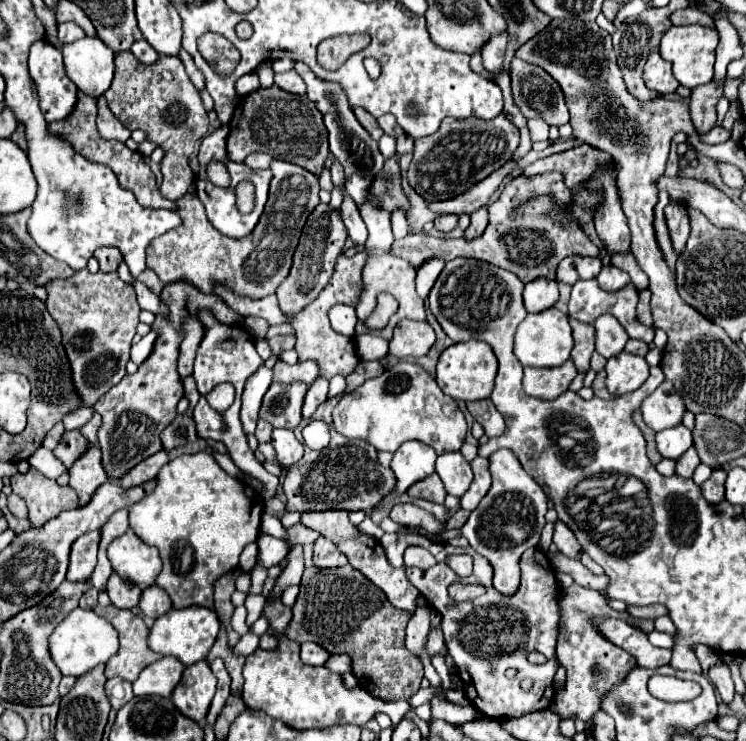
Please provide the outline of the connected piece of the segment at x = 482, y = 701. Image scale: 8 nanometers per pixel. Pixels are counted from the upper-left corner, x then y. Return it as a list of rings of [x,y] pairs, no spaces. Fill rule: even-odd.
[[[385,533],[381,545],[387,553],[389,563],[395,567],[403,565],[403,553],[409,545],[421,545],[429,549],[431,555],[437,559],[437,563],[427,571],[407,567],[407,579],[441,615],[447,653],[455,661],[467,699],[475,707],[479,707],[479,711],[483,711],[491,719],[503,719],[503,717],[509,719],[541,711],[551,705],[555,697],[553,675],[559,669],[555,647],[557,647],[559,621],[561,621],[561,607],[557,599],[561,595],[561,589],[557,585],[555,571],[545,553],[541,553],[537,547],[531,547],[521,555],[519,593],[515,593],[515,597],[503,597],[495,593],[495,589],[489,585],[489,581],[493,579],[491,563],[485,557],[479,557],[479,553],[473,547],[451,547],[449,543],[431,543],[429,539],[419,535],[395,535],[395,533]],[[455,553],[471,553],[473,573],[469,577],[459,577],[451,567],[447,567],[447,557]],[[453,581],[479,583],[487,591],[477,599],[457,603],[447,593],[447,587]],[[529,651],[543,653],[547,661],[543,665],[531,665],[527,661]],[[491,669],[495,669],[495,673],[491,673]],[[527,677],[533,679],[531,691],[521,689],[521,681]]]

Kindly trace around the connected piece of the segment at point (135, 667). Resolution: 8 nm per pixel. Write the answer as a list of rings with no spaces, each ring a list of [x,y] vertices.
[[[97,605],[93,611],[101,617],[105,617],[117,629],[119,641],[121,641],[119,653],[105,665],[105,675],[109,679],[121,677],[121,679],[127,679],[133,683],[147,665],[161,659],[161,655],[153,653],[147,645],[149,629],[141,617],[133,615],[131,611],[117,609],[113,605],[109,605],[109,607]]]

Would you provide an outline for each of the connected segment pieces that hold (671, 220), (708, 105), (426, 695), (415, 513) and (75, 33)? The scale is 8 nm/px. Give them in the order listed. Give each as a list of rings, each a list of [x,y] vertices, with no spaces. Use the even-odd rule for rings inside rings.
[[[667,205],[665,207],[665,219],[667,219],[667,229],[669,229],[669,237],[673,243],[675,253],[683,251],[683,245],[687,241],[687,233],[689,233],[689,223],[687,223],[687,209],[683,209],[683,205]]]
[[[705,83],[693,89],[689,97],[691,119],[697,133],[707,133],[715,127],[717,103],[723,97],[723,83]]]
[[[442,684],[437,687],[429,686],[428,688],[420,688],[419,691],[410,698],[409,703],[412,707],[417,707],[423,703],[429,702],[436,693],[441,691],[443,691]]]
[[[399,503],[393,505],[389,517],[405,527],[421,527],[427,533],[441,533],[445,531],[445,523],[439,521],[435,515],[431,515],[429,511],[413,505],[413,503]]]
[[[61,23],[59,25],[59,41],[63,45],[73,43],[73,41],[77,41],[81,37],[85,37],[85,33],[83,33],[83,29],[79,25],[75,25],[75,23]]]

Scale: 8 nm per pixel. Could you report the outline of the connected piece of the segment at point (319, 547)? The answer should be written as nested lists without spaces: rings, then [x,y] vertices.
[[[319,537],[319,541],[315,541],[313,561],[317,567],[343,567],[349,563],[347,557],[335,547],[335,543],[325,537]]]

